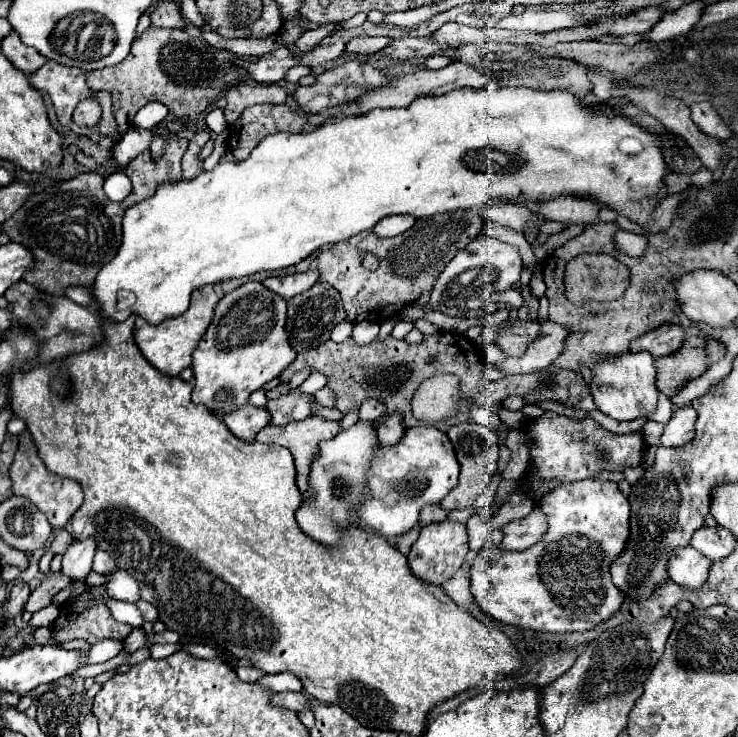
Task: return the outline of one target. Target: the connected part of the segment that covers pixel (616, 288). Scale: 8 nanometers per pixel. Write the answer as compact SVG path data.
M580 255L566 267L566 297L572 303L612 301L628 287L628 267L612 255Z

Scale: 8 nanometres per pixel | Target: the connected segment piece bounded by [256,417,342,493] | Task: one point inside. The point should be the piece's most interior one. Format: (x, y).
(302, 438)

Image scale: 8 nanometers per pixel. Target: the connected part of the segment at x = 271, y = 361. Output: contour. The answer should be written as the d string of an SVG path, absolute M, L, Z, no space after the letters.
M248 281L224 295L214 307L214 317L194 351L194 403L206 405L224 419L230 411L242 407L252 391L280 377L296 357L288 343L284 319L286 299L268 291L260 281Z

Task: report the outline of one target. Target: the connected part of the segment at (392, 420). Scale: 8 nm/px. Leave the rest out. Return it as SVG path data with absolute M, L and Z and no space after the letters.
M400 415L388 417L388 419L378 427L378 439L380 439L380 443L384 443L384 445L390 445L390 443L400 441L400 439L402 439L402 433L404 433L404 425L402 425Z

